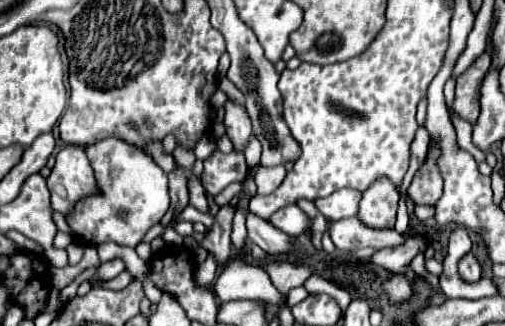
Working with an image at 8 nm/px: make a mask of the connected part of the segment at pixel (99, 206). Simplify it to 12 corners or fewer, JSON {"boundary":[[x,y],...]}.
{"boundary":[[113,137],[85,153],[101,193],[69,227],[137,247],[169,209],[167,173]]}

